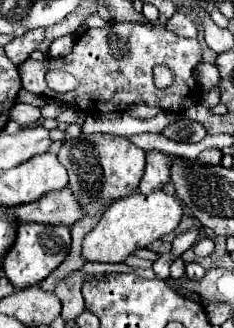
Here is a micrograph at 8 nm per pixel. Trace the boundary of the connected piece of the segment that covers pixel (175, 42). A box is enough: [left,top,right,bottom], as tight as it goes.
[18,23,202,113]

